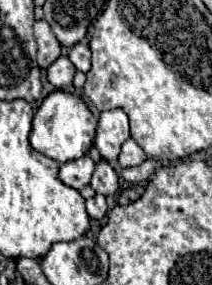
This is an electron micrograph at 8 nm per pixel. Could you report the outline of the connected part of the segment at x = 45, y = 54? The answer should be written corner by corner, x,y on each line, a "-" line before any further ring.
45,19
35,21
33,31
35,31
37,45
39,45
37,63
39,63
41,69
47,69
55,59
59,59
59,55
61,55
61,45
59,45
57,37
53,35
53,31
51,31
51,27
49,27
49,23
47,23

